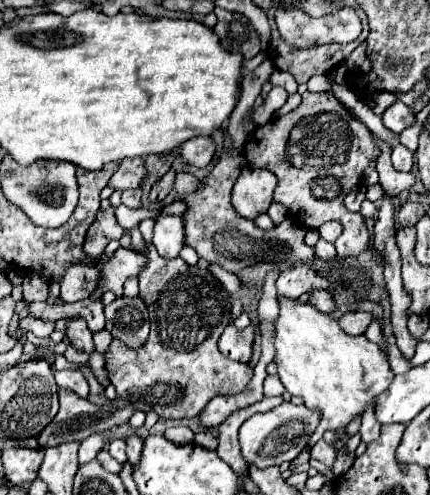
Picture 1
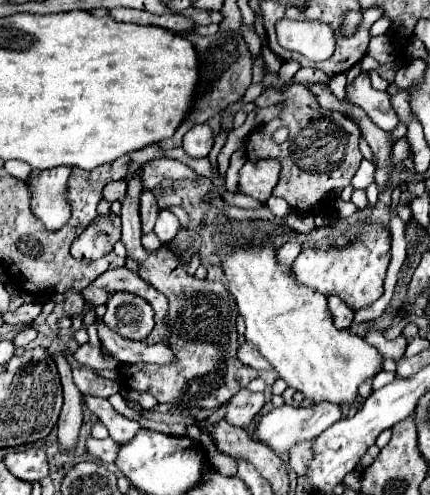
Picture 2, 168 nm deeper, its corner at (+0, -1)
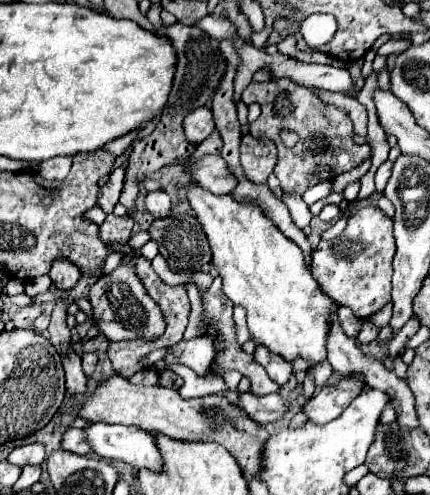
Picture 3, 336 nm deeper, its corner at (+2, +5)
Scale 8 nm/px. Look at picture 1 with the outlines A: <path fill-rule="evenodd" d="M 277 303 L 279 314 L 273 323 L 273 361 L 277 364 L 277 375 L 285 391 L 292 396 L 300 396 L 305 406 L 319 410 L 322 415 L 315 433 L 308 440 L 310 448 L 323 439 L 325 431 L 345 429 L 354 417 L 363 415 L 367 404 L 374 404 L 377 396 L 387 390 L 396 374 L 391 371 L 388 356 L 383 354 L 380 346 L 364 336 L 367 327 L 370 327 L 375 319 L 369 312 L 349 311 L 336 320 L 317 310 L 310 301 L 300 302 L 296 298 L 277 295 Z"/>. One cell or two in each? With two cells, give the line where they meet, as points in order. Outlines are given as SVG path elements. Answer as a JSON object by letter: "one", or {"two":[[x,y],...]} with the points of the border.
{"A":{"two":[[338,320],[348,331],[353,334],[363,335]]}}

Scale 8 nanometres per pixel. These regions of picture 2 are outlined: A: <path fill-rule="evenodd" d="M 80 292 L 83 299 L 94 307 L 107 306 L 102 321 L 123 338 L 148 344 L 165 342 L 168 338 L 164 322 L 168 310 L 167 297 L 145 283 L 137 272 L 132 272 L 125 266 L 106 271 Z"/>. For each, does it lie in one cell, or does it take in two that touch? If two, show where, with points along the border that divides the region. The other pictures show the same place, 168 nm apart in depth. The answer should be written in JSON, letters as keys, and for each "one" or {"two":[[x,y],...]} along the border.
{"A":{"two":[[106,304],[106,301],[118,291],[141,296],[151,307],[155,320],[146,341]]}}

